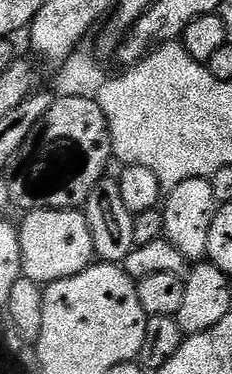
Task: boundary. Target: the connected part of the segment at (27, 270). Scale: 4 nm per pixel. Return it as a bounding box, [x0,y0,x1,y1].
[18,209,95,284]

